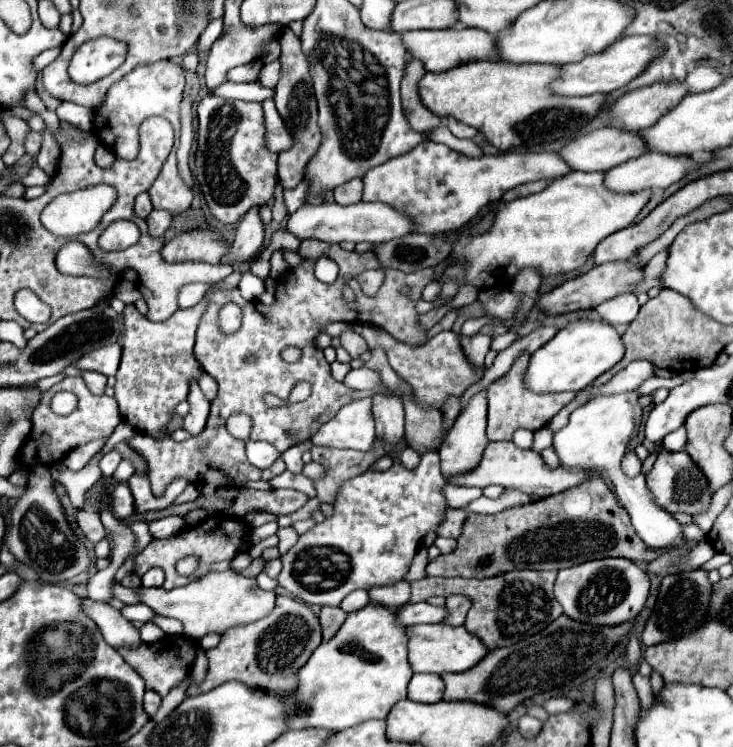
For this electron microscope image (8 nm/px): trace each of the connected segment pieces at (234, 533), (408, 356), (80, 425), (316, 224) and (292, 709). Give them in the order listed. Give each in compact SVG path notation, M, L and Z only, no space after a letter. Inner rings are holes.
M218 513L208 517L206 521L194 525L194 527L186 527L182 529L174 539L154 539L138 557L136 557L136 567L134 573L136 575L144 575L148 569L152 567L160 567L166 573L166 581L164 581L164 589L174 589L178 585L186 585L194 579L204 577L210 571L212 563L224 561L224 559L232 559L236 553L246 551L248 549L248 533L246 533L246 524L241 520L228 519L228 515ZM186 555L198 555L200 557L200 567L192 577L182 577L176 573L174 563Z
M350 323L352 331L356 331L358 335L362 335L368 343L368 347L384 347L388 353L388 361L390 365L394 365L394 371L412 387L414 395L430 407L440 409L440 403L444 403L444 399L448 395L462 395L472 383L476 383L484 369L480 371L472 371L472 365L464 359L464 353L460 351L460 339L456 333L452 331L442 331L436 337L432 337L430 341L426 341L424 345L408 345L408 343L400 343L396 339L392 339L392 335L388 335L384 329L378 329L374 325L368 323Z
M66 377L62 383L54 385L50 391L44 393L44 397L40 399L34 415L32 415L32 433L28 437L28 441L24 443L24 455L22 455L22 463L26 467L34 467L34 465L51 466L52 463L60 461L68 451L86 445L90 441L96 439L108 439L114 429L120 425L120 413L118 413L118 403L112 397L96 397L92 395L84 381L80 377ZM58 391L70 391L78 397L78 407L70 413L70 415L56 415L50 409L50 399L54 397L54 393Z
M322 203L316 207L302 205L296 213L288 217L286 231L298 237L300 241L304 239L318 239L326 243L342 243L342 241L352 241L352 243L384 243L396 237L404 237L412 233L412 223L404 217L398 215L392 207L384 203L354 203L354 205L338 205L338 203Z
M368 603L364 609L348 615L340 631L328 643L322 643L308 663L296 673L296 689L284 697L286 727L288 729L310 729L320 727L328 731L342 731L362 723L364 719L386 719L392 705L406 697L406 687L412 677L412 669L406 659L406 627L398 625L394 611L382 605Z

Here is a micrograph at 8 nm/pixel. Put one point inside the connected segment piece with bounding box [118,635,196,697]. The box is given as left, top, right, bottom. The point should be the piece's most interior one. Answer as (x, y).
(161, 665)

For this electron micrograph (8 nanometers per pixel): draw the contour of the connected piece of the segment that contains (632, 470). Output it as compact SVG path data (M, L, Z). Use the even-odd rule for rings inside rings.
M628 451L628 453L624 455L624 459L622 459L622 469L624 469L624 473L626 473L628 477L636 477L636 475L640 473L642 461L636 457L634 451Z

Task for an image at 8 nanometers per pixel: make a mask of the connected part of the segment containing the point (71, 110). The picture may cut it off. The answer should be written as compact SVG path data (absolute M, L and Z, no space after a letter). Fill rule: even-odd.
M62 101L56 109L56 115L60 121L66 121L80 129L86 129L86 131L92 129L92 109L88 109L88 107Z

